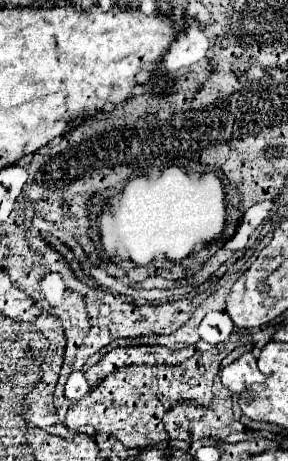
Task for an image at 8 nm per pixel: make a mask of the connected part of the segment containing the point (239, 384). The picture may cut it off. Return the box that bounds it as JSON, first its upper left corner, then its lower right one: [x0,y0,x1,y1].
[220,352,264,392]

